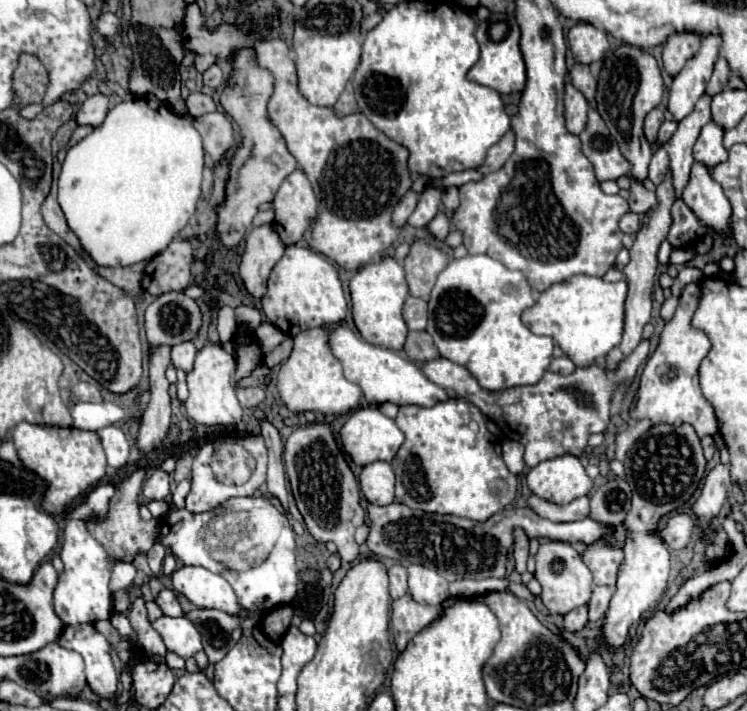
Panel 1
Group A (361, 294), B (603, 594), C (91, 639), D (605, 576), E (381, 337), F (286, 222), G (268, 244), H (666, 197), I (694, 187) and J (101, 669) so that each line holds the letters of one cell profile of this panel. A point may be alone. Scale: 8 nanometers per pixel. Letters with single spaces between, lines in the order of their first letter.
A E
B
C J
D
F
G
H
I

